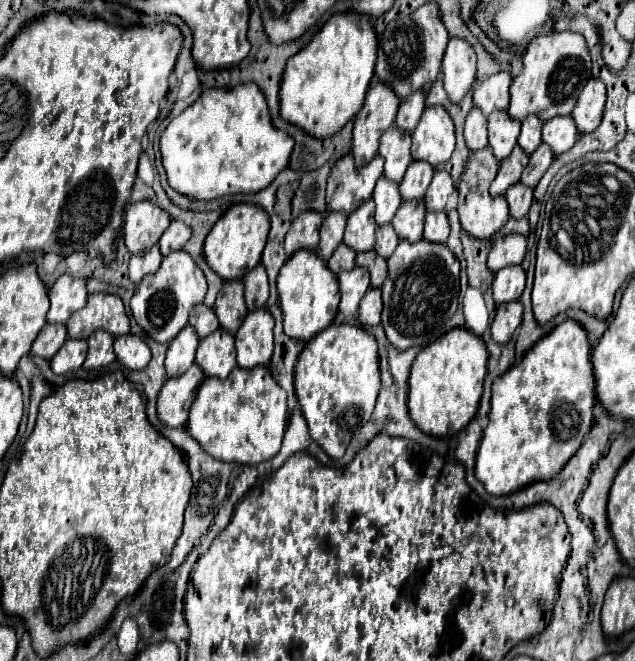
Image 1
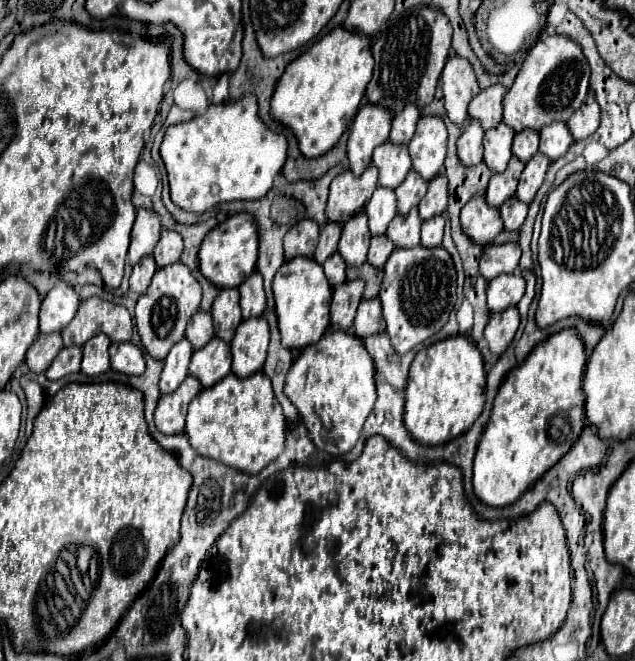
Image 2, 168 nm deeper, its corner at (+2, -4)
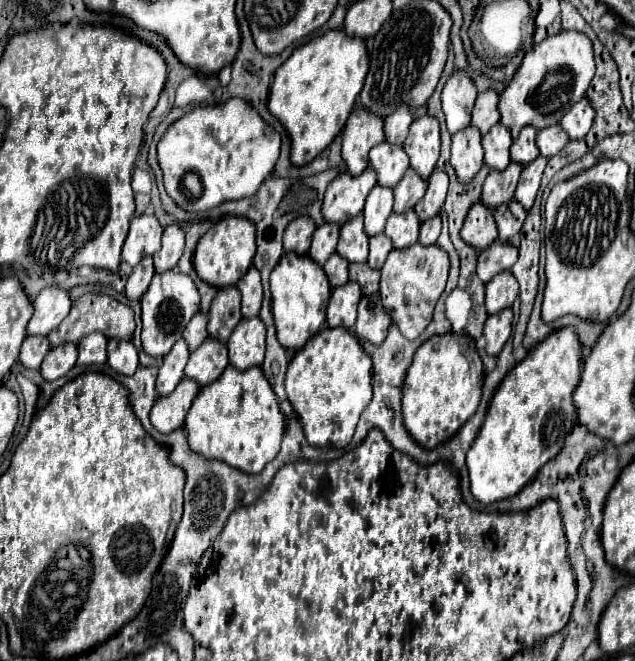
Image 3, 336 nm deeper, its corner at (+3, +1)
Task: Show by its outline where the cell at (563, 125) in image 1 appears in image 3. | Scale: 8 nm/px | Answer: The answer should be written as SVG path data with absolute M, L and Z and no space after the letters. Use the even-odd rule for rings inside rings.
M560 125L544 127L544 129L538 131L538 137L536 137L540 155L544 155L546 159L550 159L552 155L556 155L568 141L570 141L570 137L566 135L566 131Z

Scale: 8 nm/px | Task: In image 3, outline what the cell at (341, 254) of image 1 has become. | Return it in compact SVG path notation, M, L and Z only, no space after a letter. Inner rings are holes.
M334 253L324 265L324 273L326 273L332 289L340 287L340 285L348 283L348 261L344 257L340 257L338 253Z

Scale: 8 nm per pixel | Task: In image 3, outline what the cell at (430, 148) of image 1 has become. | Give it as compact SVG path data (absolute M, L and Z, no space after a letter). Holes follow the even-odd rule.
M426 115L418 117L404 143L406 153L410 153L410 167L422 177L428 179L436 167L440 155L440 127L438 119Z

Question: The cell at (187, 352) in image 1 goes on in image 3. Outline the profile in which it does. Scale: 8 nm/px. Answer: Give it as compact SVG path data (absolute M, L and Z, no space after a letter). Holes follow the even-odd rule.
M178 339L172 347L172 351L162 359L162 365L158 369L158 379L156 379L156 391L158 395L170 395L174 387L180 383L184 377L184 367L188 363L188 347L184 339Z

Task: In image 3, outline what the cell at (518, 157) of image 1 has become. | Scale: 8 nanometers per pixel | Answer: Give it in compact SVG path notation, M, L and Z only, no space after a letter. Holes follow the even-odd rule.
M514 161L504 171L492 169L482 187L482 203L486 203L486 207L496 209L498 205L510 201L514 197L520 171L522 171L522 165Z

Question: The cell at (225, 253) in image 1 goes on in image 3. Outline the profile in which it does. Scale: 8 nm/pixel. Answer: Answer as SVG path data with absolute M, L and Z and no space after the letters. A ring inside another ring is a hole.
M224 217L220 219L206 235L198 241L198 247L194 251L194 267L202 281L214 285L214 287L228 287L236 285L242 275L252 265L256 243L254 243L254 225L248 219L242 217Z

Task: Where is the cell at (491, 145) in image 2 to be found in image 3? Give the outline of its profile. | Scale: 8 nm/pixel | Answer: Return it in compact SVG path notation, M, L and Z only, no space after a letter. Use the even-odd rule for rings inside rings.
M496 123L484 137L482 137L482 147L486 151L484 163L492 169L506 169L510 163L510 145L512 145L512 135L510 129L504 127L502 123Z

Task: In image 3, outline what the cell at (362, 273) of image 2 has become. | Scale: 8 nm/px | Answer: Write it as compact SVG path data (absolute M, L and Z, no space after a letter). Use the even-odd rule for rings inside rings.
M350 263L350 281L356 281L366 295L378 293L380 271L372 269L368 263Z

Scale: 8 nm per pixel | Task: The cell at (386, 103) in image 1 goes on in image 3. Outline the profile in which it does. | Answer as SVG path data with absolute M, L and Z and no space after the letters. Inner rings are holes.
M356 107L342 131L342 159L348 165L348 173L358 175L368 167L368 151L384 141L384 119Z

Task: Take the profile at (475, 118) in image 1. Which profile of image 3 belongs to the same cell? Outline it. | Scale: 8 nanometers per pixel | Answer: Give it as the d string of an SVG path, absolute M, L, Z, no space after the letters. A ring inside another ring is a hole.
M470 125L452 135L452 167L462 183L470 181L484 163L484 151L480 143L480 131Z

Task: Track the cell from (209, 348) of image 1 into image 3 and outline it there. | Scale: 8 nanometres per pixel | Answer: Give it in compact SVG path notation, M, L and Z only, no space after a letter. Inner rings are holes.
M206 339L196 351L190 353L190 361L184 369L188 379L198 381L200 385L208 385L216 381L228 365L228 349L218 339Z

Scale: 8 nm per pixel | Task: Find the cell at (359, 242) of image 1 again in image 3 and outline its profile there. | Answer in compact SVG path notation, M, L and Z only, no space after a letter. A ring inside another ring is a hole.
M362 213L340 227L340 241L338 241L338 255L352 261L366 261L368 257L368 237L364 233Z

